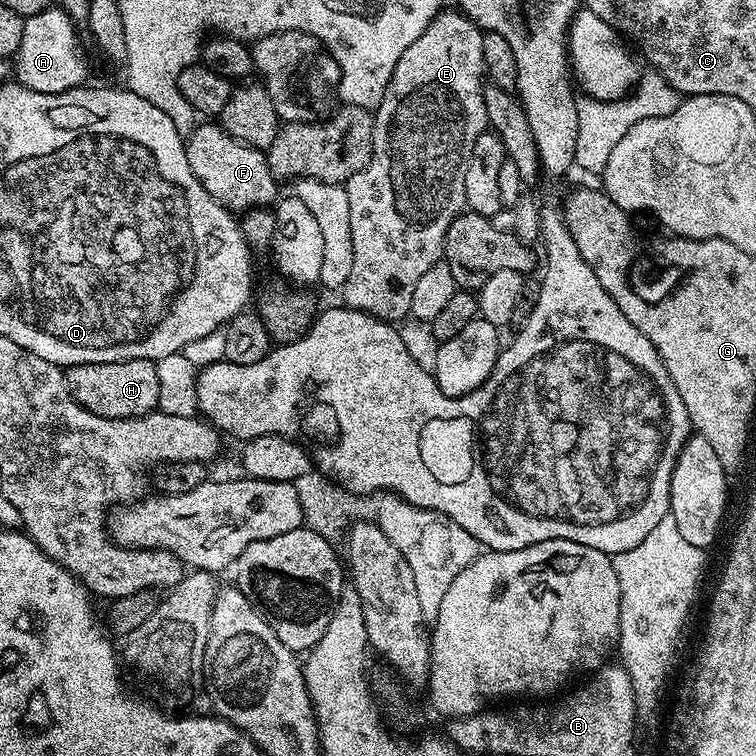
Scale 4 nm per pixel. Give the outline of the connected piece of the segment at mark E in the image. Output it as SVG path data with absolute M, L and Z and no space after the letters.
M452 11L432 20L430 26L422 34L422 38L418 38L414 46L406 46L402 58L398 58L398 66L394 66L394 74L391 82L386 86L386 94L374 110L372 157L365 168L352 173L343 185L346 190L346 198L350 200L350 242L354 246L354 266L350 266L350 278L346 278L342 289L343 307L353 308L389 322L403 321L409 315L410 298L414 294L414 285L418 283L418 278L422 278L422 274L426 274L430 266L441 263L446 242L446 230L450 230L450 222L454 222L454 218L466 208L466 162L470 158L470 150L474 150L474 142L478 142L478 138L484 135L489 127L484 101L486 73L483 64L483 38L485 33L473 20L468 19L459 11Z

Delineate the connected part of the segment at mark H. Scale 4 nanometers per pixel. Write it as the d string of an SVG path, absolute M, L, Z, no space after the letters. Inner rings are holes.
M123 360L101 364L75 364L67 369L64 380L70 394L86 410L102 418L134 418L157 411L158 370L150 360Z

